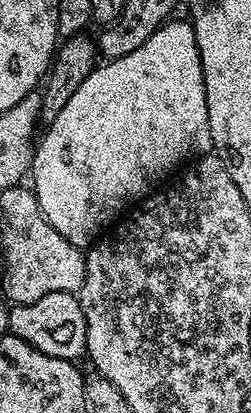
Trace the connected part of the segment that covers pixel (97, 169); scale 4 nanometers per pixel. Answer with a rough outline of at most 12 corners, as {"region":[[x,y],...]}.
{"region":[[195,27],[96,65],[34,147],[49,224],[90,247],[212,153]]}

